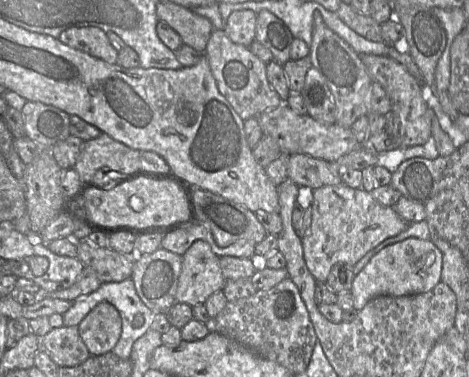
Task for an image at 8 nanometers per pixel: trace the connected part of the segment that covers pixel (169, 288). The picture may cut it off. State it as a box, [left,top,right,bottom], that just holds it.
[131,247,182,313]

